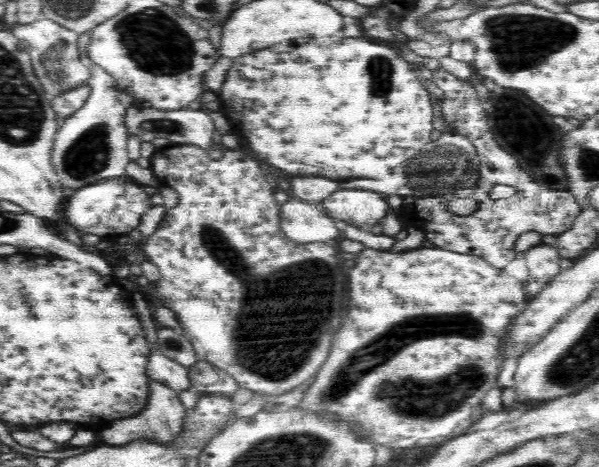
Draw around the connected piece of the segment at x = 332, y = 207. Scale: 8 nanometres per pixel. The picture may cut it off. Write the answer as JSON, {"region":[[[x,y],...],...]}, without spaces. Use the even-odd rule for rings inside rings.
{"region":[[[347,190],[347,192],[335,192],[331,200],[325,199],[323,206],[327,212],[335,218],[349,218],[353,224],[375,224],[379,222],[387,212],[389,206],[377,192],[367,190]]]}

